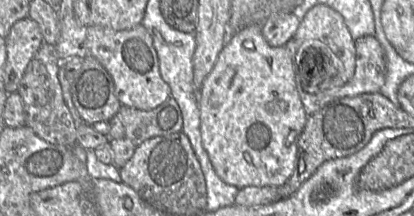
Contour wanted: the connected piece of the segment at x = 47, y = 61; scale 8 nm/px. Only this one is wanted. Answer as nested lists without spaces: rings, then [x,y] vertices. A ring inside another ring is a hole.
[[[43,43],[26,67],[18,90],[22,100],[25,125],[43,140],[55,145],[74,145],[77,129],[71,113],[64,102],[58,71],[61,66],[56,46]]]

